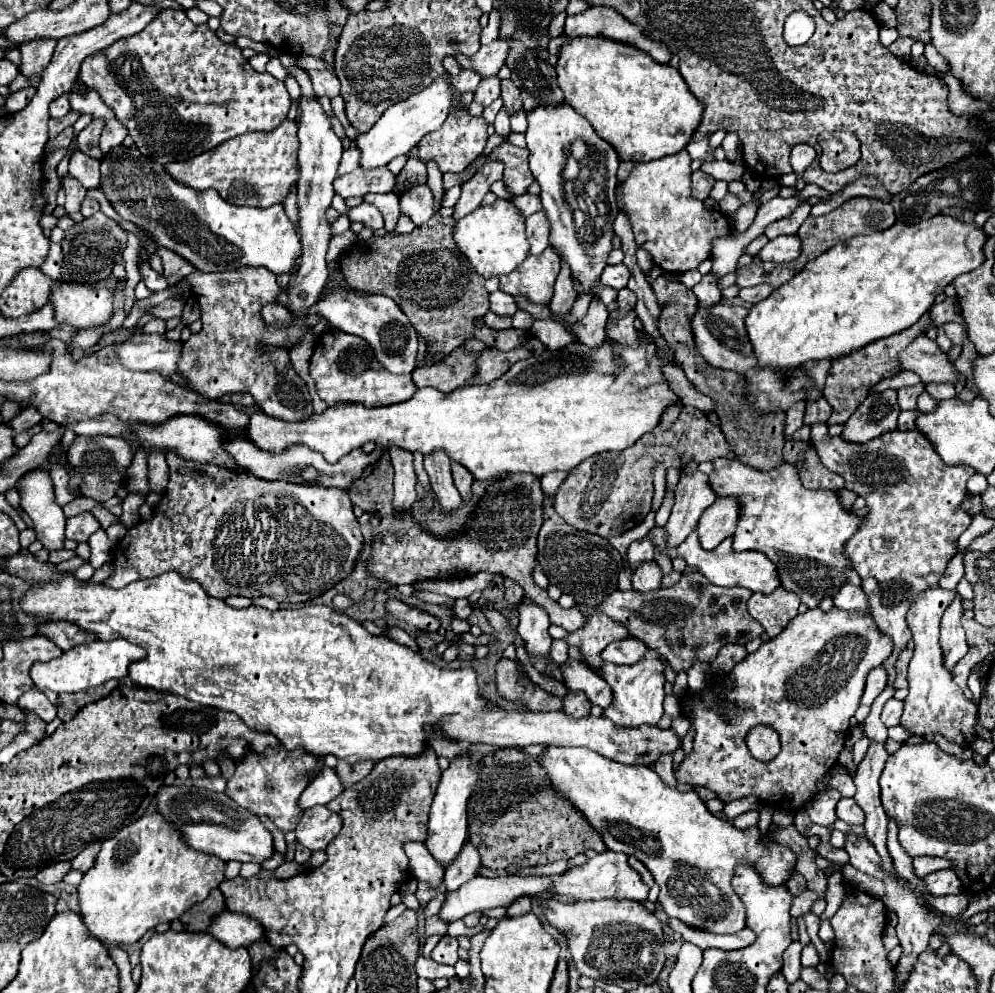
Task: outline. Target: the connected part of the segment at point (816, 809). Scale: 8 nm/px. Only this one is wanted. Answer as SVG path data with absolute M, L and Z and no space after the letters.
M826 789L822 793L818 793L812 801L806 803L806 813L810 815L812 823L832 829L832 825L836 823L836 803L840 801L840 793L834 789Z

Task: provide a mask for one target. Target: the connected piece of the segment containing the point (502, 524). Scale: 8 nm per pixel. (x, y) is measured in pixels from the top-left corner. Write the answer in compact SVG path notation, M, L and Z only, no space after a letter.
M518 473L508 475L492 483L482 501L476 507L476 517L462 529L456 539L440 541L430 533L412 527L410 533L402 539L384 535L374 541L372 559L368 561L370 571L380 581L394 585L400 583L418 583L424 579L450 579L450 577L468 577L480 571L500 573L514 579L522 585L524 595L548 611L554 625L564 627L566 631L576 631L584 627L586 617L576 609L562 609L556 601L546 597L546 591L532 581L532 569L536 565L536 537L542 525L542 489L540 479Z

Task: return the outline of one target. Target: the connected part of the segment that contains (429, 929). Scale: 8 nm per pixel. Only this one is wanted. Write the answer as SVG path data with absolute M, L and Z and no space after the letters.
M436 915L428 917L426 919L426 933L424 933L424 937L428 939L430 935L446 935L446 929L448 929L448 923L444 923L442 919L438 919Z

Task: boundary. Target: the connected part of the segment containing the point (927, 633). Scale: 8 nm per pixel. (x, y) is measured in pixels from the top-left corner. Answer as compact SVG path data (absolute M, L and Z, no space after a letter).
M928 589L920 595L908 611L908 627L916 643L914 657L908 665L908 697L904 699L904 713L900 725L912 735L932 735L940 733L950 743L960 747L970 747L976 739L976 713L978 705L962 695L962 689L954 683L952 675L942 665L942 651L938 645L938 625L944 609L952 603L956 591L950 589Z

